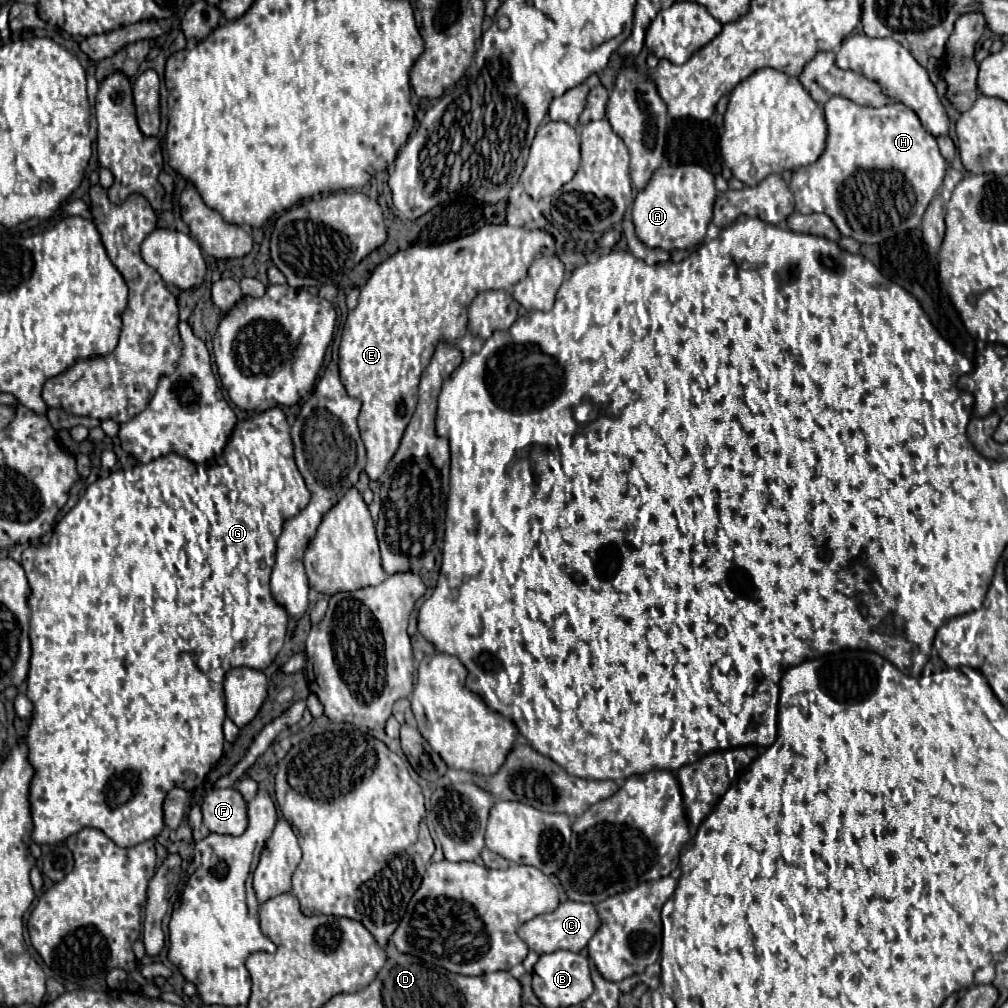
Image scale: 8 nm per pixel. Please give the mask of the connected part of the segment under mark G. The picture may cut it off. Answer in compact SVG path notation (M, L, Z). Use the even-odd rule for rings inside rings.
M271 408L239 422L221 460L213 460L211 466L195 464L179 454L167 454L128 470L113 471L107 478L89 484L79 502L55 524L49 544L29 546L23 550L21 566L25 568L31 586L31 668L27 676L27 698L33 702L33 718L27 732L27 746L29 762L35 770L29 788L33 842L57 844L67 840L71 834L77 834L81 828L91 826L103 830L121 848L137 846L159 836L163 830L161 804L169 788L193 788L203 784L205 776L223 754L223 678L227 670L235 666L265 670L283 646L289 614L269 592L269 578L275 564L275 542L281 534L283 522L299 514L299 510L309 504L309 498L311 494L293 460L293 444L285 414L279 408Z

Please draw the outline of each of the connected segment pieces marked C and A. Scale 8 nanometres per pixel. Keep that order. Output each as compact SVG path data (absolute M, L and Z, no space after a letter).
M563 900L553 912L539 914L539 916L531 918L529 922L525 922L519 928L519 936L525 940L529 950L533 950L537 954L547 954L547 952L555 952L555 950L581 952L587 946L589 938L597 932L599 924L601 924L601 920L599 920L593 904L581 904L581 902Z
M665 160L649 180L647 188L637 194L633 204L633 224L641 242L649 248L667 252L689 250L703 242L713 218L717 190L713 174L696 164L672 165Z

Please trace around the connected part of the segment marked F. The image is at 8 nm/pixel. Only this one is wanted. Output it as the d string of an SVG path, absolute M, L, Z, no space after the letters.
M211 790L203 800L203 824L209 832L241 836L247 828L247 804L239 790Z

